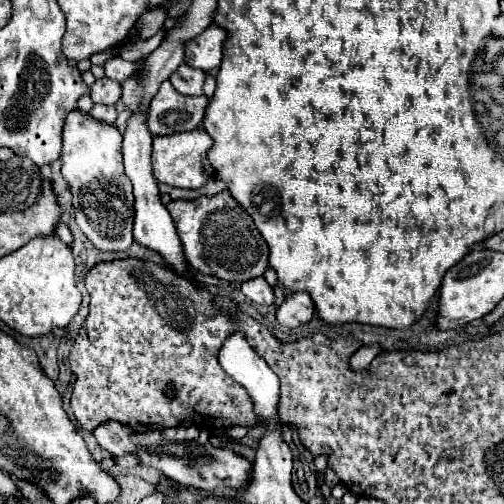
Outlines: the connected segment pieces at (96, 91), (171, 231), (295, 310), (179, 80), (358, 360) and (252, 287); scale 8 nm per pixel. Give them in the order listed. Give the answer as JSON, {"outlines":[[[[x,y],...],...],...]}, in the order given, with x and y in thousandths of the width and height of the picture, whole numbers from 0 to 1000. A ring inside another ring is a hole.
{"outlines":[[[[216,153],[192,157],[181,169],[181,196],[185,196],[185,204],[228,208],[236,192],[240,192],[240,165],[232,165],[232,161],[216,157]]],[[[260,224],[248,264],[244,264],[244,319],[248,319],[248,347],[260,355],[264,363],[264,383],[268,383],[268,442],[264,442],[264,470],[272,482],[312,498],[315,506],[327,510],[327,518],[355,542],[367,546],[375,554],[379,542],[371,538],[371,518],[367,506],[359,502],[359,482],[355,470],[347,462],[347,446],[339,438],[339,427],[331,419],[331,411],[315,399],[315,371],[312,371],[312,355],[300,343],[300,280],[304,268],[296,264],[292,252],[292,224]]],[[[605,577],[577,581],[573,589],[565,589],[558,609],[550,613],[550,637],[573,653],[593,649],[621,629],[621,617],[625,617],[625,605],[617,593],[617,625],[613,625],[613,581]]],[[[367,125],[351,133],[351,141],[335,153],[339,169],[359,185],[359,188],[399,188],[407,145],[391,137],[375,137]]],[[[724,685],[724,688],[716,688],[716,692],[696,708],[700,732],[720,736],[720,732],[740,716],[740,708],[748,708],[752,700],[756,700],[756,685]]],[[[506,550],[502,558],[486,558],[474,573],[478,573],[478,581],[482,581],[486,589],[494,589],[502,601],[542,605],[542,597],[546,597],[542,573],[538,573],[538,565],[526,558],[526,550]]]]}

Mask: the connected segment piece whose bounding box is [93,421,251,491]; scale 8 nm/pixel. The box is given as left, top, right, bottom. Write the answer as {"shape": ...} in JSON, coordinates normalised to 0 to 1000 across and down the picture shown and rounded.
{"shape":[[[208,835],[185,855],[192,879],[216,895],[220,903],[272,903],[276,923],[304,927],[319,935],[331,950],[343,950],[367,966],[391,966],[407,974],[423,974],[431,966],[478,970],[490,962],[494,946],[494,915],[466,903],[458,891],[435,891],[415,879],[415,855],[395,851],[387,843],[355,843],[319,855],[288,855],[272,859],[256,851],[256,843],[240,843],[232,835]]]}

